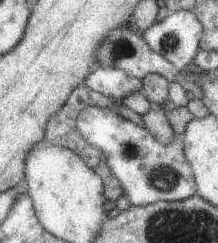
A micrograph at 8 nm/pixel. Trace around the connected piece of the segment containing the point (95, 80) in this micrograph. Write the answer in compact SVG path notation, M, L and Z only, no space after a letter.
M98 67L87 76L82 86L120 101L129 94L141 92L143 80L128 76L127 72L116 67Z

